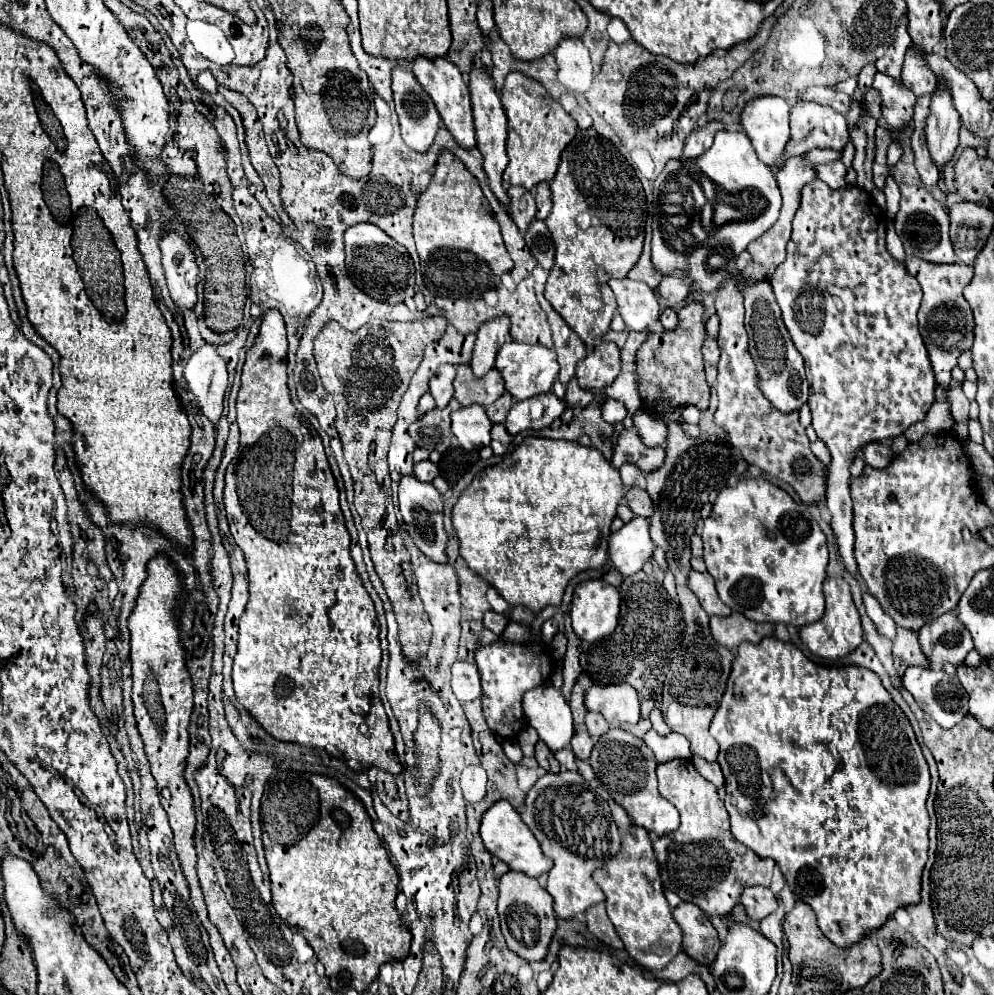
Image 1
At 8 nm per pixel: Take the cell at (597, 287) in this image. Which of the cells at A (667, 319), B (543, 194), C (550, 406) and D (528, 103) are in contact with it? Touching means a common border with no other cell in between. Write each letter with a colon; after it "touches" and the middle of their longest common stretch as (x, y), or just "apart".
A: apart
B: touches (551, 201)
C: apart
D: touches (561, 154)

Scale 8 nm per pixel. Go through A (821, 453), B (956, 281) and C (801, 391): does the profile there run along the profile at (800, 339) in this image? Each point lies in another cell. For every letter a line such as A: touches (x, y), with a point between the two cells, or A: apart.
A: touches (827, 449)
B: touches (926, 348)
C: touches (791, 339)

